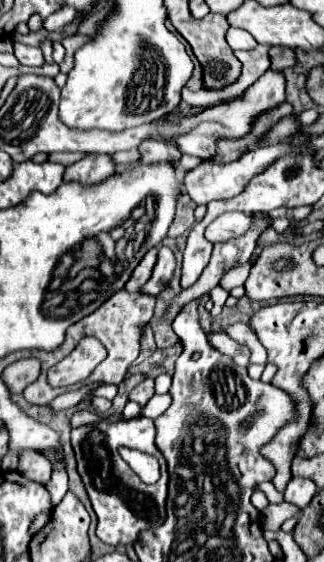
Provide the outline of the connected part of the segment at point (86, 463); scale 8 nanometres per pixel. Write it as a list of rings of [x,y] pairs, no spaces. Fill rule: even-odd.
[[[139,416],[133,420],[121,420],[117,424],[97,422],[91,426],[81,426],[71,432],[71,444],[77,458],[77,470],[97,514],[97,538],[111,546],[135,544],[139,534],[149,528],[157,528],[165,520],[165,500],[167,500],[167,460],[155,444],[155,424],[151,418]],[[129,446],[151,454],[161,464],[161,478],[155,484],[145,484],[139,476],[121,460],[117,448]]]

